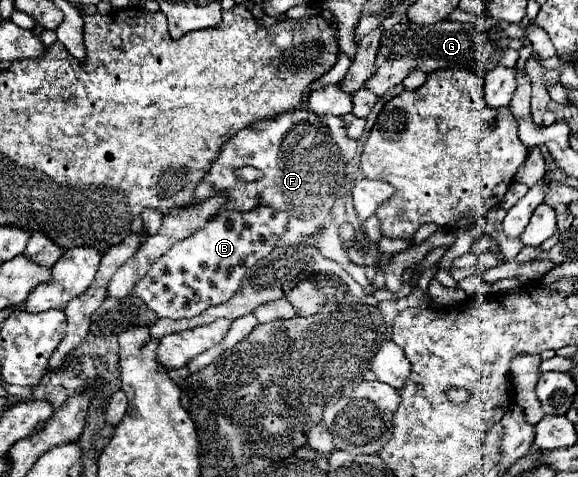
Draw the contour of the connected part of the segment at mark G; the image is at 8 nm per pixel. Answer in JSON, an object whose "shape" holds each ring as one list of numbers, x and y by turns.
{"shape":[[483,18,475,24,443,20,431,26,419,26,415,22,401,22,383,34,377,52,375,76,371,76,371,80,367,80,363,88,369,88,377,96,383,96,391,86,401,84,403,78,409,76,409,72,415,68,421,68,427,74,441,68,461,68,485,74,499,64,503,50,507,50,507,42,509,38,489,18]]}

